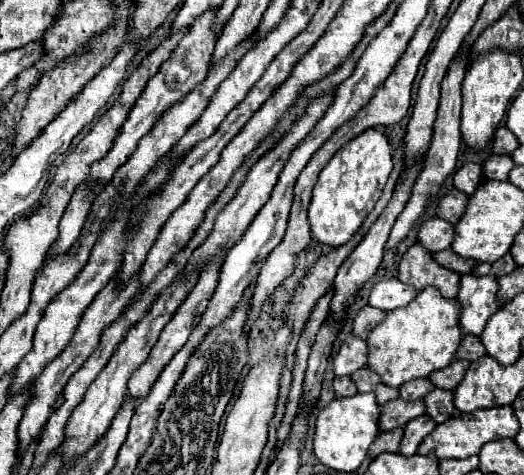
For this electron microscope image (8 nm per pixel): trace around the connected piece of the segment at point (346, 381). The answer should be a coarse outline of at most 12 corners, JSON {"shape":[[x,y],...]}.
{"shape":[[350,376],[334,378],[336,398],[354,396],[356,386]]}

